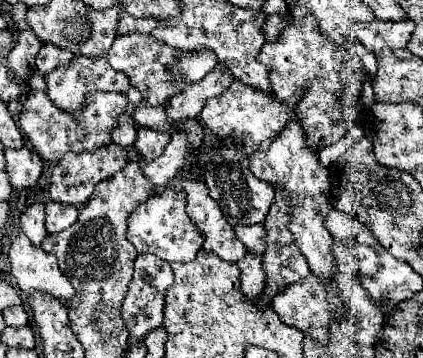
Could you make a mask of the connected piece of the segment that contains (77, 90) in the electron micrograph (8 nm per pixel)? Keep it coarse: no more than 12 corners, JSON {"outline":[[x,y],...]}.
{"outline":[[75,57],[43,79],[67,113],[91,91],[129,89],[105,57]]}

